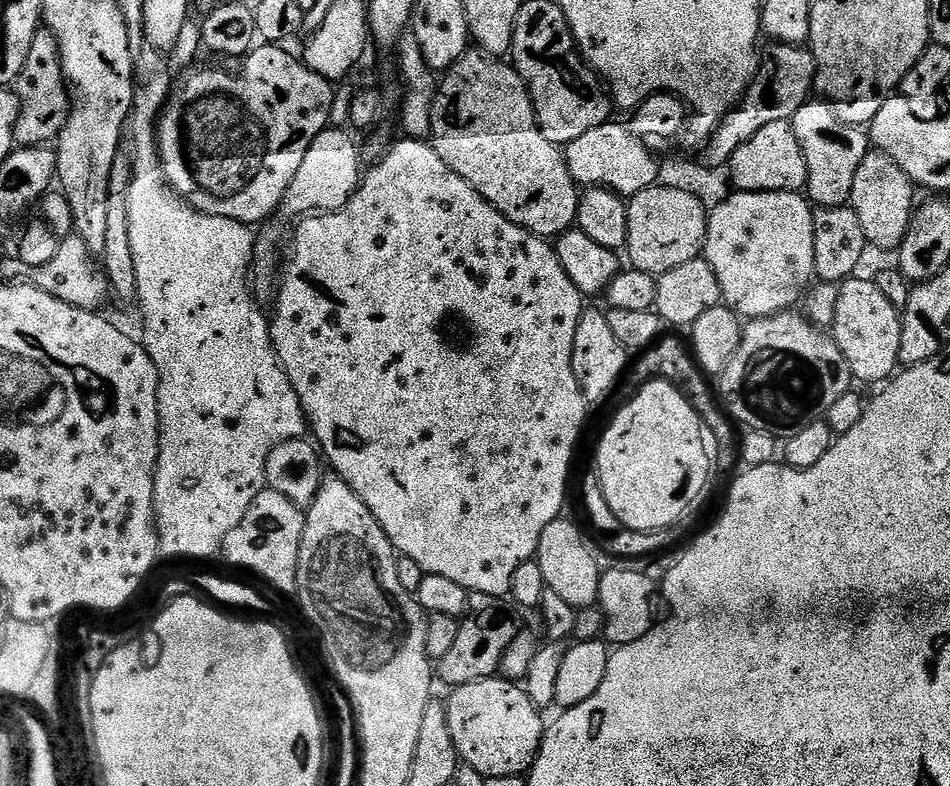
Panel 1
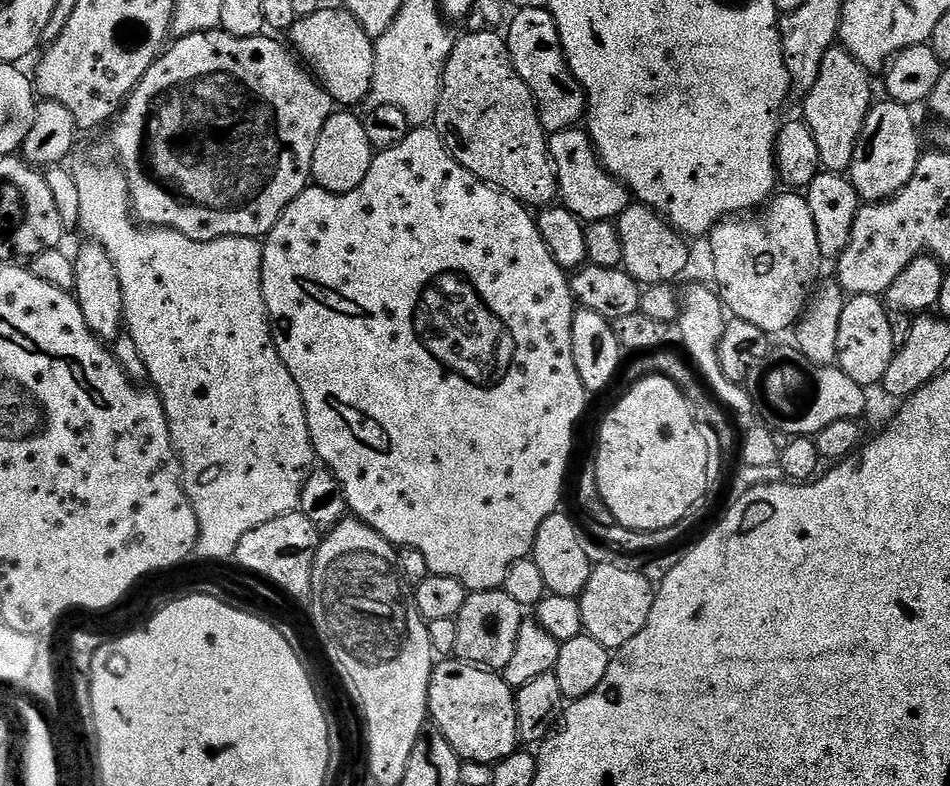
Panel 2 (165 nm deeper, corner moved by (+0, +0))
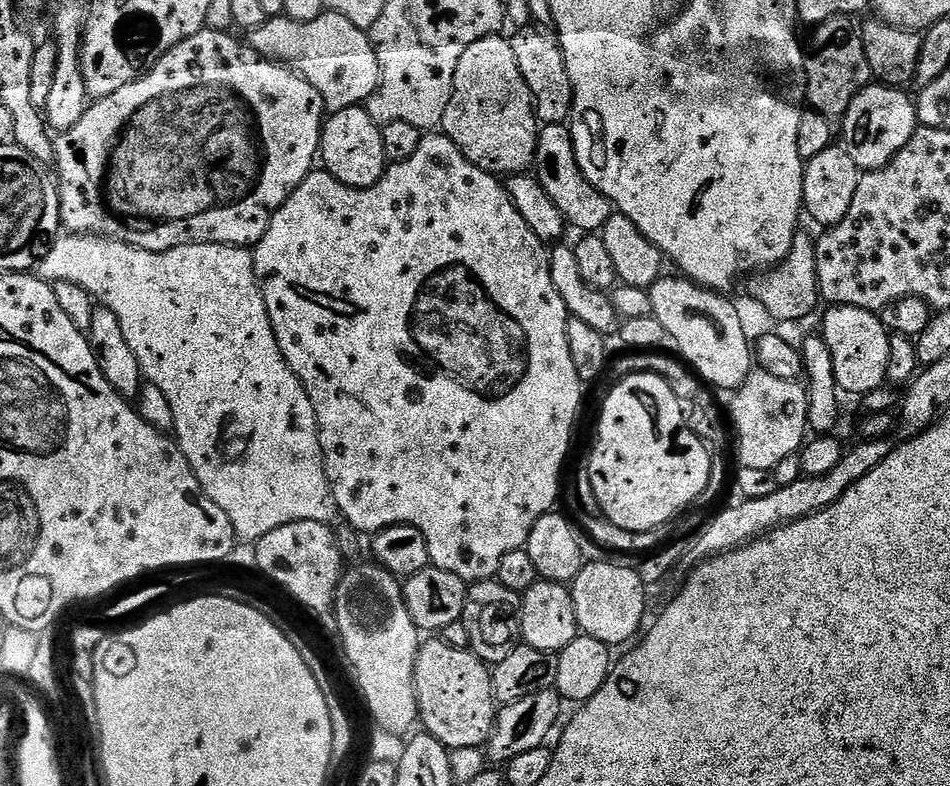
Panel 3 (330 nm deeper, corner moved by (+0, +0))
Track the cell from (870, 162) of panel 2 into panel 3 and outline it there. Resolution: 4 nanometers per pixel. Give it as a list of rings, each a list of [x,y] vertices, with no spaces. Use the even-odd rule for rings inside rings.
[[[879,82],[869,83],[868,87],[863,88],[854,98],[854,102],[848,107],[848,112],[842,117],[842,124],[844,124],[843,147],[847,148],[850,158],[854,158],[854,166],[858,166],[861,173],[876,172],[880,168],[885,168],[914,138],[918,127],[918,108],[913,97],[911,100],[906,93],[907,91],[890,88]]]

